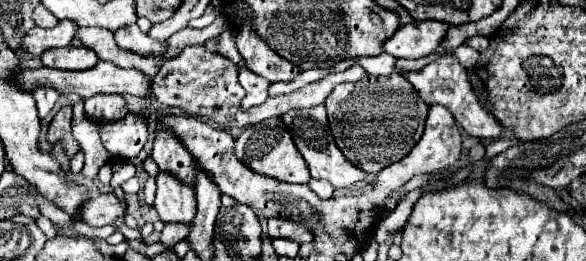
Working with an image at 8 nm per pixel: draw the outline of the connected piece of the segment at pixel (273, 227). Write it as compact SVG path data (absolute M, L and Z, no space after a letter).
M271 218L269 220L269 236L271 238L289 238L295 242L311 242L313 234L305 228L301 228L299 224L295 224L293 220L281 220L281 218Z

